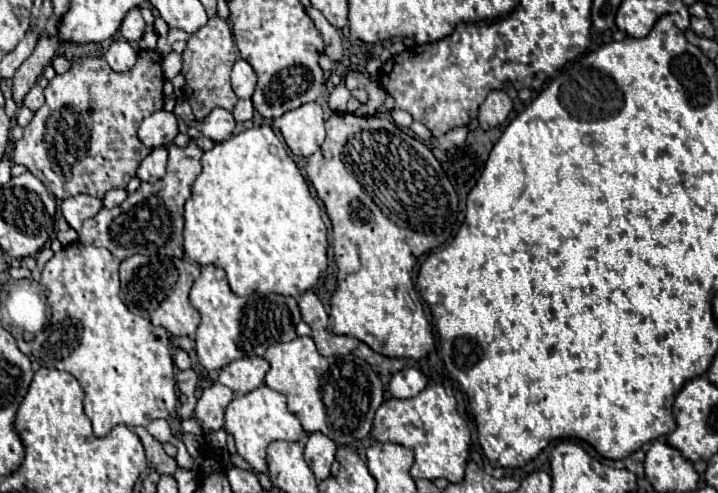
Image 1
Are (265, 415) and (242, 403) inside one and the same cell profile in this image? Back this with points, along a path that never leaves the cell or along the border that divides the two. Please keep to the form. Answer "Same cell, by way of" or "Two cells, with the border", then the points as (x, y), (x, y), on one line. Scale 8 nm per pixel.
Same cell, by way of (250, 413)

